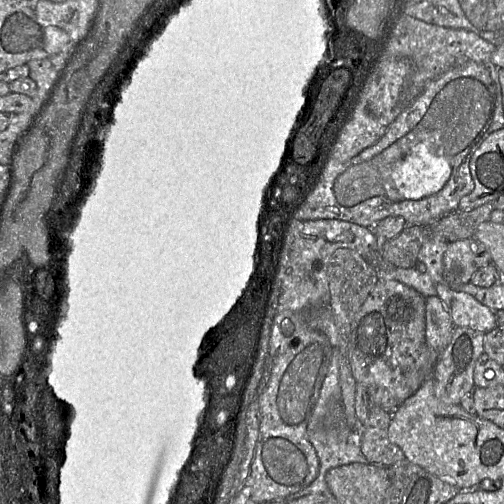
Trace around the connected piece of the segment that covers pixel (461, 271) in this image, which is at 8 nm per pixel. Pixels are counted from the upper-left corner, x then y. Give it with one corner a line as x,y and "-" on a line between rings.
475,239
449,243
443,259
443,280
451,288
471,281
479,269
493,264
486,247

